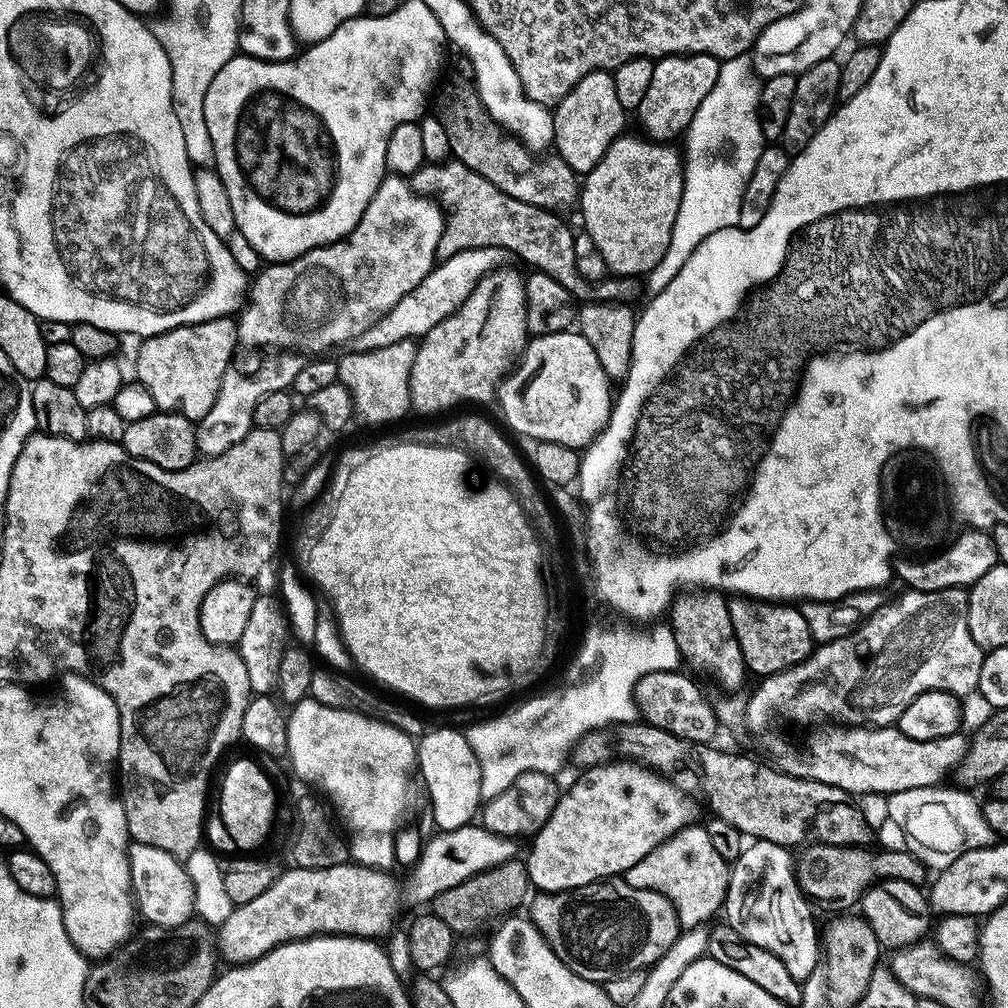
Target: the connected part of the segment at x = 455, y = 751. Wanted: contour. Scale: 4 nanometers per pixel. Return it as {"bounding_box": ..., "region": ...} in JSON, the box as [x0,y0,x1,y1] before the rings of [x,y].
{"bounding_box":[418,728,482,832],"region":[[[452,728],[425,731],[418,740],[418,776],[428,787],[427,799],[432,805],[439,831],[449,832],[473,823],[482,808],[480,771],[478,758],[474,758],[474,750],[470,750],[470,742],[463,731],[455,732]]]}

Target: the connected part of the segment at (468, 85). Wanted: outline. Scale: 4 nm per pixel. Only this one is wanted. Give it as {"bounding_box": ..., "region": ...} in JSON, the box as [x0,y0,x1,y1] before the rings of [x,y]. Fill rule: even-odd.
{"bounding_box":[434,72,582,214],"region":[[[456,72],[453,76],[446,76],[439,81],[434,92],[434,101],[436,100],[434,114],[438,118],[438,122],[442,122],[442,127],[446,130],[446,138],[450,138],[451,155],[466,166],[470,166],[470,170],[474,170],[474,174],[482,174],[482,178],[486,178],[486,182],[494,182],[494,186],[498,186],[498,190],[502,190],[502,194],[510,194],[510,198],[514,198],[518,202],[530,202],[530,206],[545,208],[547,212],[557,214],[568,214],[564,212],[570,211],[571,208],[573,211],[577,207],[582,187],[582,180],[578,173],[570,166],[566,166],[566,162],[561,156],[537,154],[499,124],[489,114],[482,102],[476,89],[475,79],[471,75],[463,76],[462,73]]]}

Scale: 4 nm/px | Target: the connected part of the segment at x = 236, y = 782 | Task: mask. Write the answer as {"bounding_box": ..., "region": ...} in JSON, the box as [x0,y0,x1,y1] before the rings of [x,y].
{"bounding_box":[220,760,276,853],"region":[[[236,760],[220,780],[220,820],[241,853],[251,853],[268,836],[276,816],[276,792],[268,776],[252,760]]]}

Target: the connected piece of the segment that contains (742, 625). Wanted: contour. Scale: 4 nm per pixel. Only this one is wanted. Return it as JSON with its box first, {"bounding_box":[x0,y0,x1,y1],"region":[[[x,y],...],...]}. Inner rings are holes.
{"bounding_box":[728,598,814,678],"region":[[[732,598],[728,600],[730,622],[734,622],[734,634],[738,638],[738,646],[742,646],[744,667],[756,678],[773,676],[785,672],[796,664],[802,663],[814,651],[814,641],[810,634],[810,626],[806,626],[806,618],[802,618],[799,607],[789,606],[784,602],[759,602],[751,598]]]}

